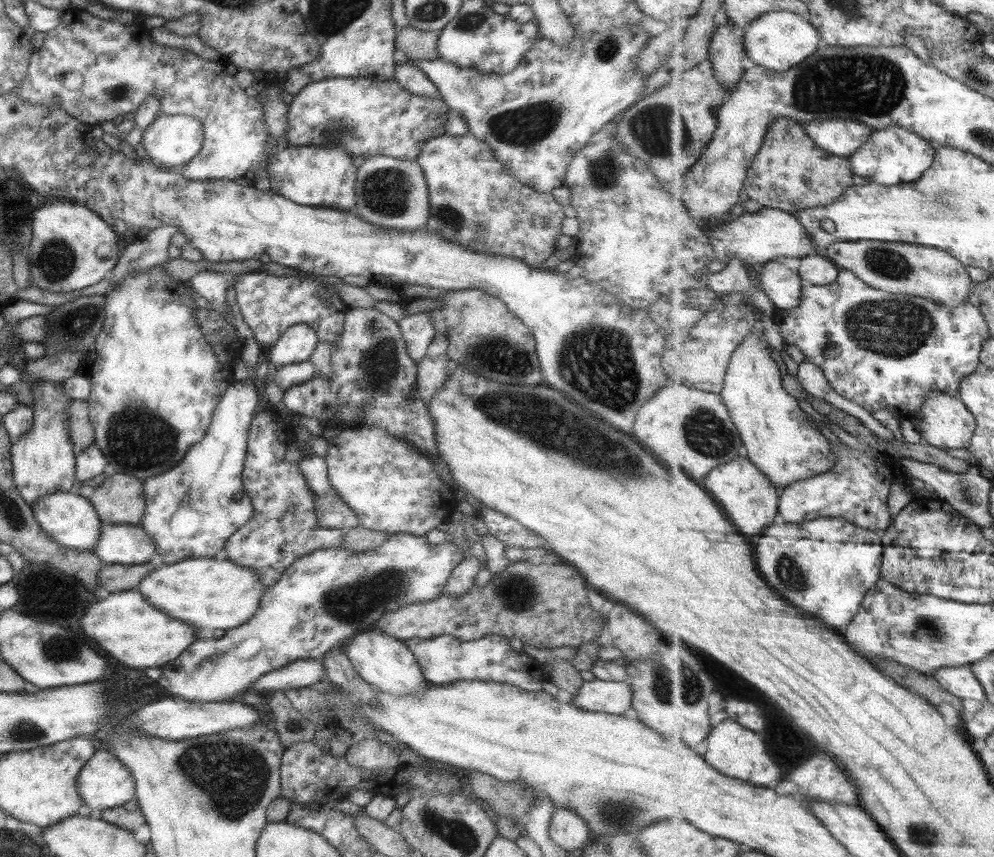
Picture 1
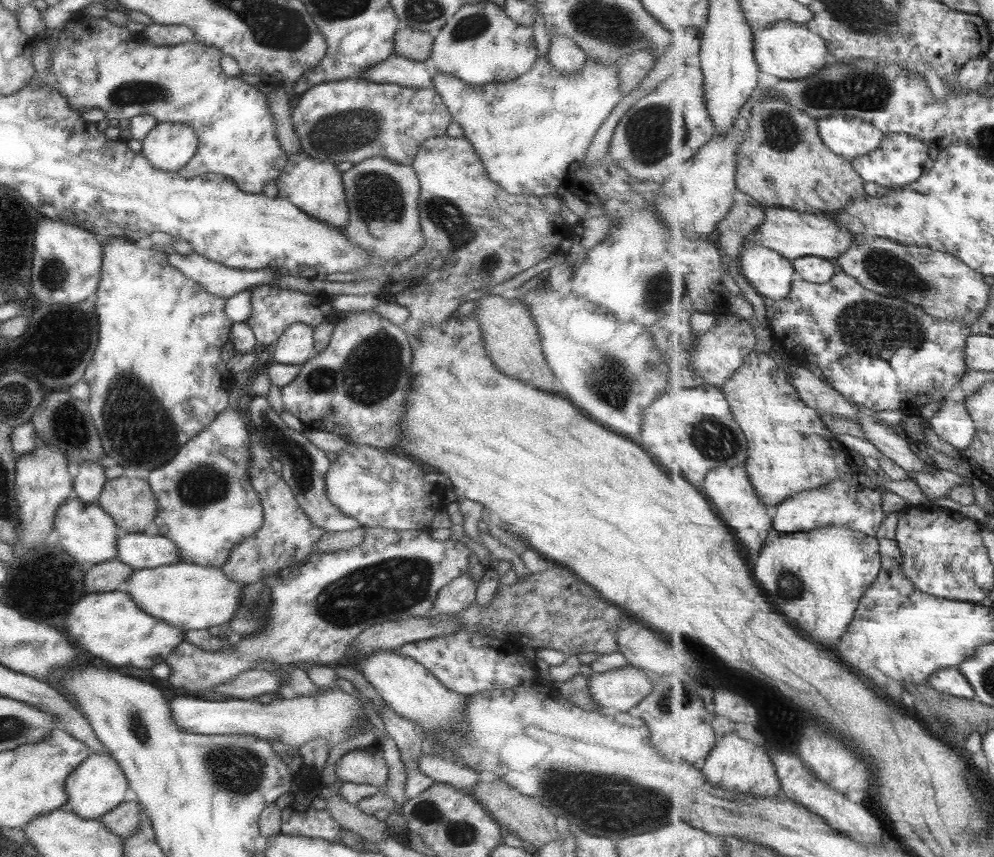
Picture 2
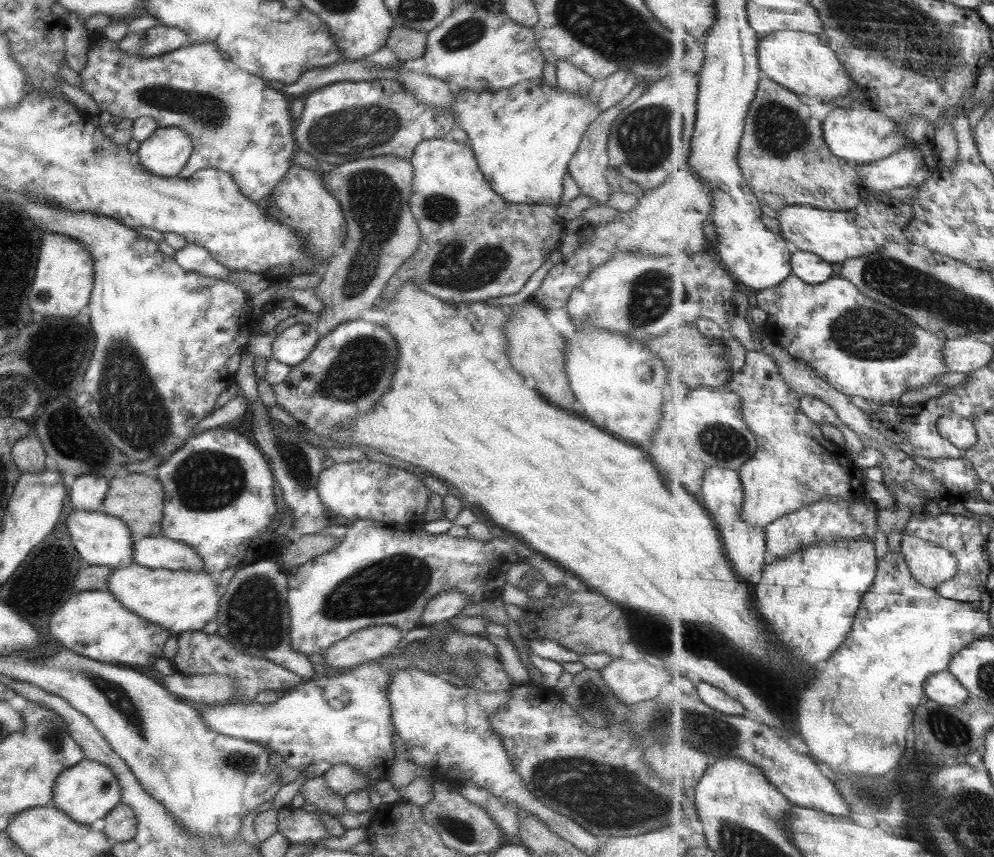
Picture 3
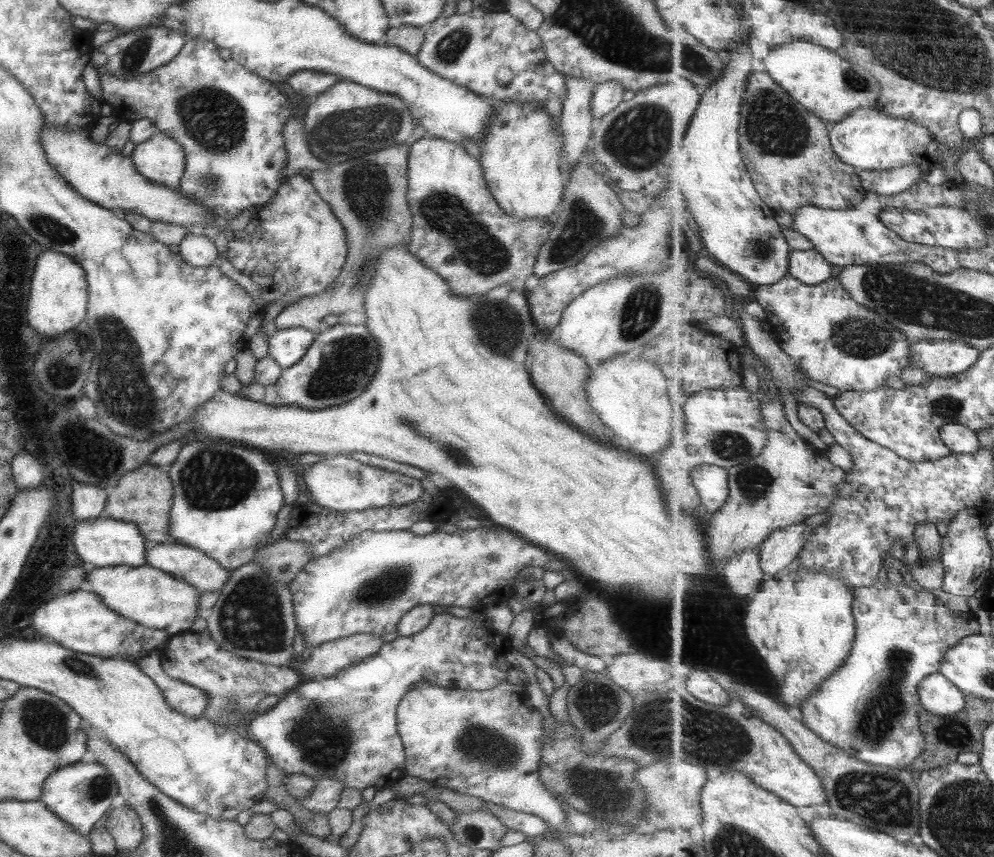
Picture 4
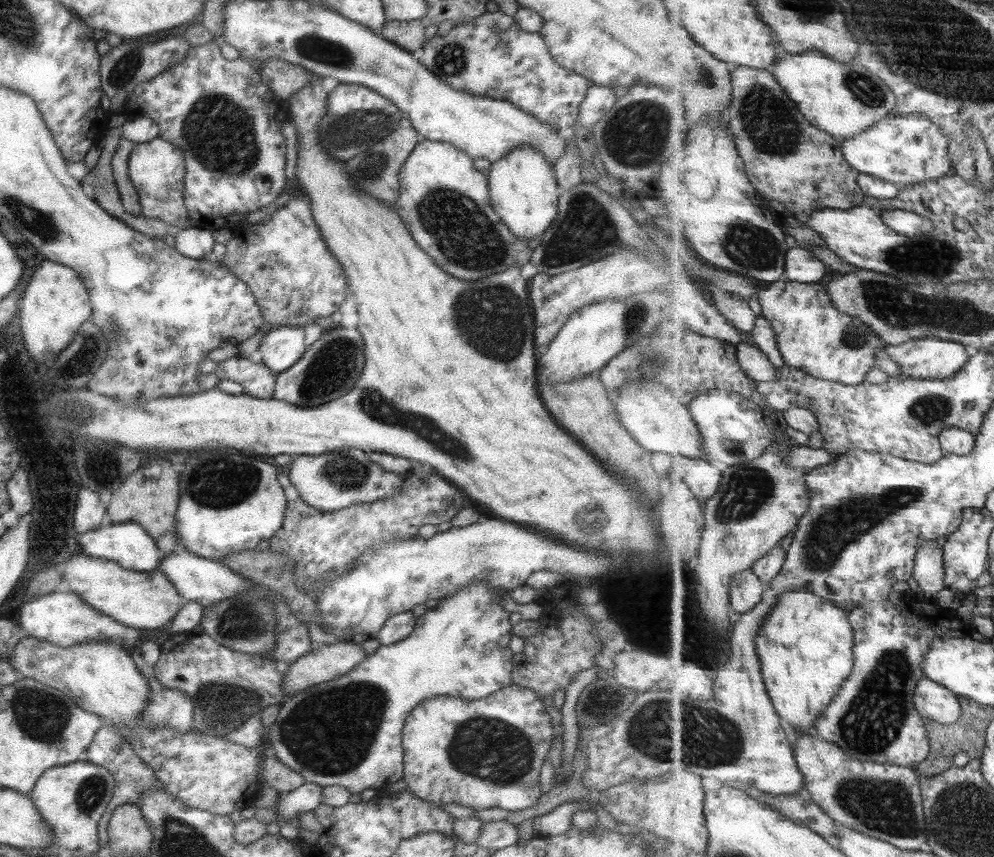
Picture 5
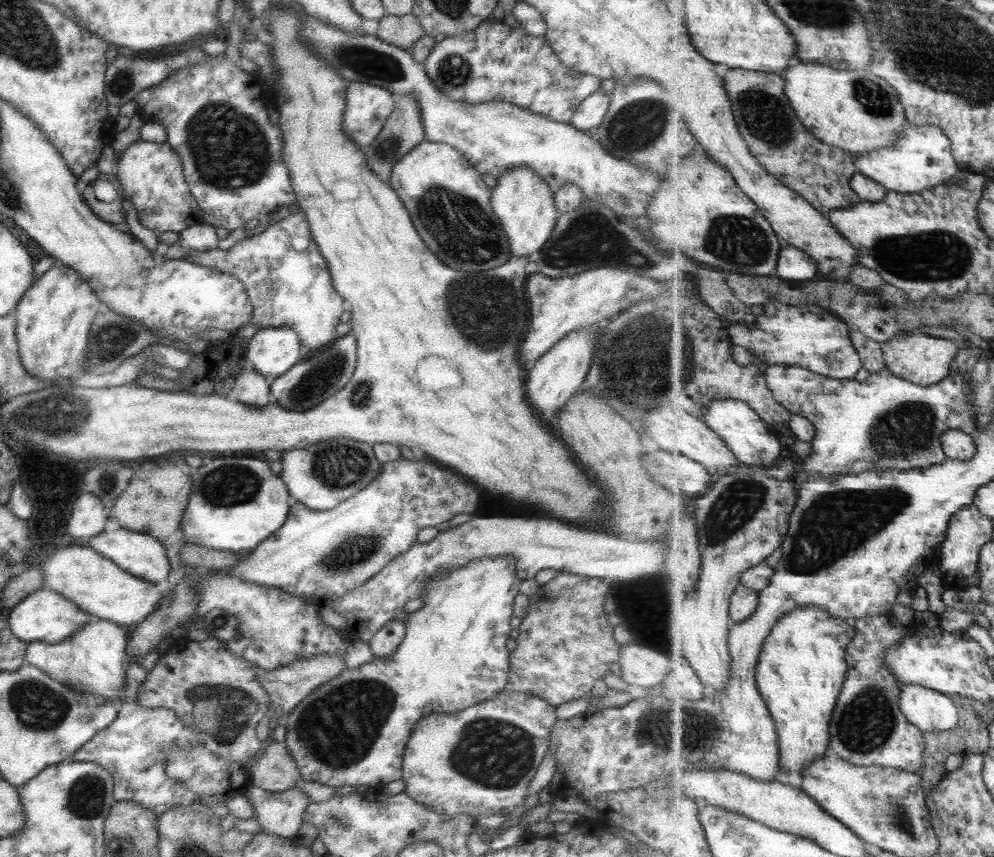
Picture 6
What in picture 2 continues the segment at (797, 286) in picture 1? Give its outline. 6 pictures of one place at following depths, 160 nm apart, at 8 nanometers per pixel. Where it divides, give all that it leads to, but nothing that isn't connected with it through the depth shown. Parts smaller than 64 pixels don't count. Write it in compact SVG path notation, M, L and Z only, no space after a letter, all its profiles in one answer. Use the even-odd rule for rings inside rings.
M747 243L740 252L740 268L746 280L764 298L783 300L797 276L790 258L759 243Z

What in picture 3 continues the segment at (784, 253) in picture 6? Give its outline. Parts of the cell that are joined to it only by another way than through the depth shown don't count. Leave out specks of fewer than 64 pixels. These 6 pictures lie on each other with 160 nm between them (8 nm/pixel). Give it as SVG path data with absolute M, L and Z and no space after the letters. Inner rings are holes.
M794 250L792 253L792 275L802 281L815 285L833 278L833 263L827 262L821 255L806 251Z

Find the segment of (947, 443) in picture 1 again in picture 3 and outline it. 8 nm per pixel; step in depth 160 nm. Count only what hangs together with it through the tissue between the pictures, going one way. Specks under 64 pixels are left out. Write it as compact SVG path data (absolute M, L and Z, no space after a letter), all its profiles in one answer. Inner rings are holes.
M957 414L946 415L938 420L938 429L958 449L969 450L978 441L978 432L973 421Z

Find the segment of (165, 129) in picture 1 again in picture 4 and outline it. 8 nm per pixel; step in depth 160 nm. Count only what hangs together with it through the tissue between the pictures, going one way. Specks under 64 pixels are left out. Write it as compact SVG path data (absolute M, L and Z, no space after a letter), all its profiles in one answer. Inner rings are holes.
M153 133L146 141L135 145L129 157L135 170L149 182L154 182L165 188L178 188L184 169L184 153L169 134Z

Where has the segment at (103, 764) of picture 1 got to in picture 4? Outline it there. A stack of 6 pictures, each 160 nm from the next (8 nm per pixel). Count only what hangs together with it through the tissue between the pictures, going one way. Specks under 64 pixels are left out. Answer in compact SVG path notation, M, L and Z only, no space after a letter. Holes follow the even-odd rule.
M81 761L74 762L73 764L58 768L54 770L43 781L38 801L42 802L57 818L60 818L67 826L73 829L73 832L79 836L87 836L93 825L101 815L105 814L113 804L116 796L116 784L112 776L97 762L83 763Z

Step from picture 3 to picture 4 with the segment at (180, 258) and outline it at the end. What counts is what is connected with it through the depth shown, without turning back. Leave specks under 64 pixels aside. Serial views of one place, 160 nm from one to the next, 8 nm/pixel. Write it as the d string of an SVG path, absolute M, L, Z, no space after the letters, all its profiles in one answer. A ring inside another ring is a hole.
M187 233L178 242L178 247L178 255L191 266L204 267L217 263L217 249L209 236Z

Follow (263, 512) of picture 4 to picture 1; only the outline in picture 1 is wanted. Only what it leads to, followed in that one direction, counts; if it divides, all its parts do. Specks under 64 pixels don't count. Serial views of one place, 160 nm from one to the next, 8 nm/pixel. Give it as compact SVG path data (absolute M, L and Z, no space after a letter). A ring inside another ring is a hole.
M251 380L235 382L227 387L213 409L203 438L189 446L184 457L173 468L142 481L145 506L138 526L154 542L158 564L173 564L202 556L219 557L229 536L252 517L251 501L243 491L240 474L246 453L246 438L257 406L258 389Z

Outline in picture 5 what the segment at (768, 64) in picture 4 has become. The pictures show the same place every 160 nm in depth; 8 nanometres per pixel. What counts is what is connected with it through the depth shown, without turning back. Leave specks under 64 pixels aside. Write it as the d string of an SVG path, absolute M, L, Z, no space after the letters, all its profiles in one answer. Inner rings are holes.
M818 50L793 55L784 53L779 56L773 74L775 74L780 85L784 87L789 98L797 103L799 110L806 116L806 119L813 123L813 126L834 136L838 141L853 138L856 134L872 128L879 121L895 114L897 97L892 88L880 76L877 76L877 73L869 72L865 66L857 62L847 64L837 62Z

